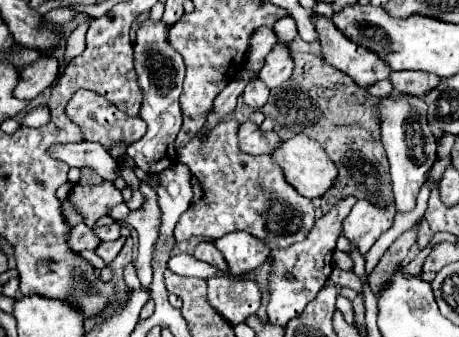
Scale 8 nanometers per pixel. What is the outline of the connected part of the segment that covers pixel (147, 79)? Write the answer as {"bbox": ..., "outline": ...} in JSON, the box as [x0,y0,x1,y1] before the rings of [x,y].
{"bbox":[126,19,186,173],"outline":[[[146,19],[140,23],[134,41],[134,69],[144,95],[140,117],[146,121],[148,131],[140,141],[126,149],[126,155],[130,155],[134,165],[146,173],[162,173],[166,167],[176,163],[174,139],[182,127],[180,93],[186,75],[184,59],[180,59],[180,53],[168,43],[168,27],[164,27],[164,21]]]}

